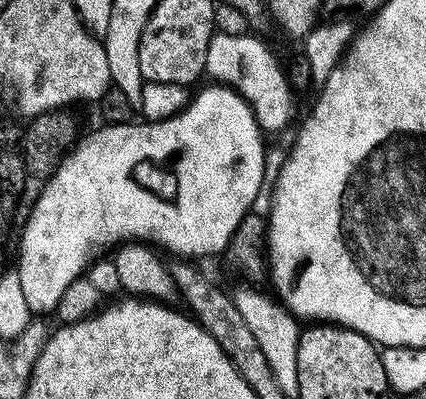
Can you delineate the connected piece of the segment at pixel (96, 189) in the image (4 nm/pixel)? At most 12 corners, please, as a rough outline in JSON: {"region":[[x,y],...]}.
{"region":[[226,85],[84,134],[17,240],[32,312],[124,243],[226,252],[265,132]]}

